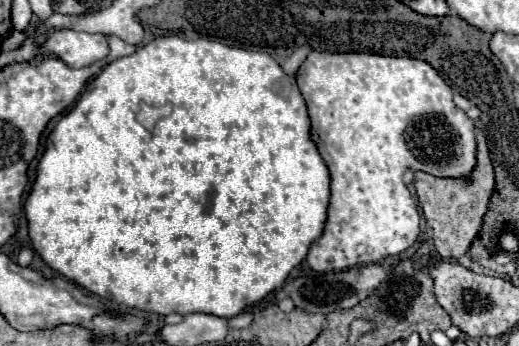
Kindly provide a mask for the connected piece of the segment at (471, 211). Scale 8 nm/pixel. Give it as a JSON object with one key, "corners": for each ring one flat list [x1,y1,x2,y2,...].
{"corners":[[478,134,478,166,470,182,458,182,452,178,434,178,426,172,414,172,414,186,418,202,426,224,430,228,430,240,436,248,436,254,442,258,460,258,468,250,472,238,482,226,482,216,488,206,488,198,494,190,494,170,488,156,488,146,484,134]]}

